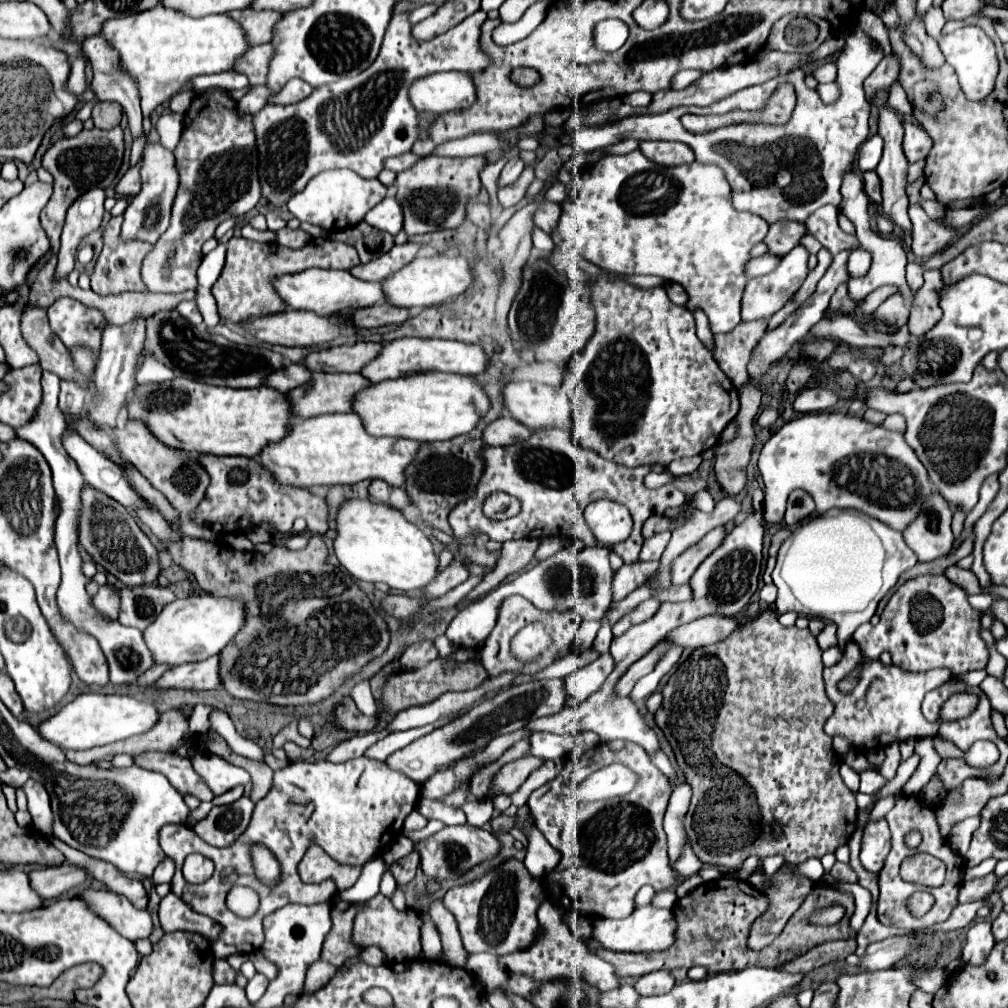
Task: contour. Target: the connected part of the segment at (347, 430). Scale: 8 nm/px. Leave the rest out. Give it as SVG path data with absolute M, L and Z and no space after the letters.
M348 412L296 420L292 432L282 442L264 448L260 458L278 482L300 488L356 484L360 480L384 480L392 486L404 486L404 468L416 458L416 448L420 448L416 440L368 434L360 416Z

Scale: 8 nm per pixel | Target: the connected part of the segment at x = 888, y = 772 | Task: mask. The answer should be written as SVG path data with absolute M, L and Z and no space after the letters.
M892 743L884 747L884 752L886 758L882 765L879 767L879 772L884 776L888 781L892 780L895 776L897 768L900 764L901 753L898 743Z

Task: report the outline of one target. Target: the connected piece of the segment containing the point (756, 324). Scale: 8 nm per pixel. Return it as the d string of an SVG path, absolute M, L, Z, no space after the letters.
M768 320L740 322L732 332L714 336L716 340L714 358L734 386L748 382L748 372L746 372L746 364L750 360L748 356L764 336L766 326Z

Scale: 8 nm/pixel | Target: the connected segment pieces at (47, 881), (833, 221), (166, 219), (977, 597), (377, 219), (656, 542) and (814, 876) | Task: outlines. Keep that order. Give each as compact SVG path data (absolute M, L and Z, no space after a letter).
M60 864L54 868L42 868L28 874L32 888L44 896L46 900L58 898L62 892L82 884L86 880L86 872L74 864Z
M825 205L818 208L808 220L806 220L806 226L808 226L808 232L824 246L828 248L832 254L838 254L842 250L858 250L860 248L860 242L856 240L856 236L850 236L850 234L844 234L840 228L838 228L838 216L839 209L833 205Z
M150 144L144 148L144 170L142 170L142 190L140 194L136 194L126 212L124 212L124 224L122 224L122 238L138 238L138 240L146 240L150 244L154 244L160 234L166 232L168 224L170 224L170 208L176 196L176 188L178 188L178 172L174 168L174 154L164 150L160 144Z
M974 594L974 596L968 596L968 600L970 600L970 604L972 604L974 608L978 608L978 610L982 610L982 612L988 612L988 608L990 608L992 602L994 602L994 598L992 598L990 594Z
M386 196L380 204L376 204L364 218L364 222L368 222L370 226L390 232L390 234L398 234L404 226L404 214L400 208L400 202L394 196Z
M662 532L662 534L656 534L656 536L648 538L648 540L644 540L644 546L642 546L642 552L640 552L640 560L644 560L644 562L660 560L668 540L670 540L670 532Z
M808 860L808 862L804 862L804 864L798 864L798 866L796 866L796 872L802 874L802 876L808 876L808 878L814 880L814 882L818 882L818 880L824 876L824 868L822 868L820 860Z

